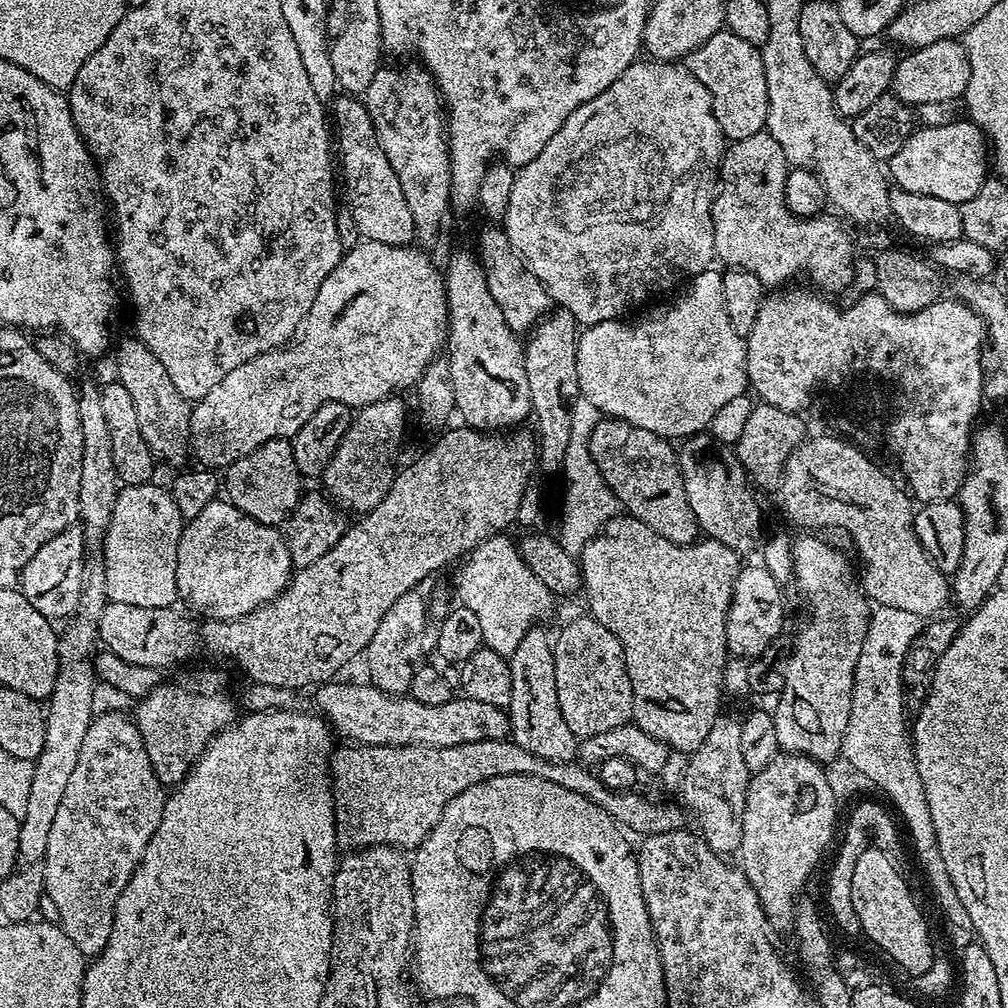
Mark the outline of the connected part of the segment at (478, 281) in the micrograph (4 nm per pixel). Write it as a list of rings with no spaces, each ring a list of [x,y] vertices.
[[[457,251],[446,267],[448,294],[448,339],[446,357],[455,411],[467,427],[485,434],[500,434],[515,429],[532,416],[530,382],[526,382],[524,349],[521,337],[506,326],[494,294],[486,282],[479,259],[468,252]]]

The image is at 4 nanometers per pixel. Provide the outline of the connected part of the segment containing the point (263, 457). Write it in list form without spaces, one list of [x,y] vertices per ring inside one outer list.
[[[288,438],[271,440],[258,446],[258,450],[250,450],[246,458],[238,458],[238,462],[229,464],[222,472],[222,492],[228,503],[260,524],[273,526],[283,525],[300,501],[300,483],[302,477],[294,462],[291,439]]]

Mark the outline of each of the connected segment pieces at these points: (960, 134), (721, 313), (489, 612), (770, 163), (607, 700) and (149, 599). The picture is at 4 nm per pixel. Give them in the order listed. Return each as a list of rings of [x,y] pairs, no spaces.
[[[963,119],[953,124],[936,124],[933,128],[917,127],[906,146],[887,161],[891,183],[910,190],[910,194],[930,194],[930,198],[942,198],[951,204],[959,205],[966,198],[974,198],[990,172],[990,148],[985,133],[971,119]]]
[[[709,270],[698,274],[676,295],[669,304],[657,303],[652,306],[657,308],[649,307],[649,312],[637,320],[621,318],[587,325],[579,333],[576,355],[578,386],[583,400],[594,405],[605,417],[624,420],[665,438],[687,438],[703,433],[714,414],[718,414],[730,398],[745,395],[749,387],[746,340],[730,326],[730,318],[726,318],[721,273]]]
[[[501,534],[486,538],[473,552],[468,553],[464,564],[464,600],[463,607],[474,610],[478,614],[478,620],[482,625],[482,638],[485,642],[496,642],[500,640],[498,650],[506,657],[510,658],[514,650],[518,650],[518,642],[528,631],[541,623],[540,619],[548,612],[548,607],[554,602],[554,596],[548,588],[534,576],[534,571],[530,570],[526,562],[523,561],[522,554],[517,541],[511,540],[511,535]]]
[[[766,130],[750,134],[750,138],[733,140],[725,147],[719,171],[722,179],[712,201],[715,259],[719,263],[721,260],[728,268],[748,270],[766,286],[784,286],[795,281],[792,280],[795,276],[804,275],[813,280],[811,283],[821,293],[836,294],[832,292],[842,291],[852,280],[852,267],[856,264],[856,248],[852,245],[852,236],[839,224],[841,221],[835,215],[797,218],[789,210],[784,197],[784,183],[789,167],[788,159],[782,154],[782,146],[778,146],[778,142],[774,142]]]
[[[583,614],[577,620],[572,620],[560,632],[560,637],[554,640],[554,674],[558,686],[558,706],[562,706],[562,718],[566,718],[566,726],[570,726],[577,738],[605,733],[616,726],[622,726],[632,720],[632,687],[624,661],[624,651],[602,626],[602,622],[593,620],[591,615]]]
[[[156,482],[121,487],[104,539],[109,601],[126,602],[126,606],[173,607],[178,600],[176,559],[181,531],[178,506],[174,506],[174,498],[167,487],[159,488]]]

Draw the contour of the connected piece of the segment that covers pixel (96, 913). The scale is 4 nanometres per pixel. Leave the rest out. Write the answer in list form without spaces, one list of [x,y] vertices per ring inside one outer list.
[[[123,711],[102,713],[93,719],[90,730],[86,730],[86,739],[82,742],[82,751],[78,754],[78,762],[70,774],[70,782],[66,782],[66,794],[62,794],[62,806],[58,806],[58,814],[54,816],[54,826],[50,826],[50,842],[46,846],[46,854],[42,861],[44,872],[44,889],[46,895],[54,898],[54,906],[58,906],[60,915],[59,927],[74,942],[74,946],[85,958],[95,958],[107,948],[110,942],[110,930],[114,922],[114,910],[122,890],[130,882],[134,870],[139,866],[141,858],[146,854],[146,846],[150,838],[154,838],[154,830],[158,830],[158,822],[162,822],[162,810],[166,799],[165,785],[160,783],[158,774],[150,760],[150,754],[146,752],[144,739],[138,730],[135,719]]]

